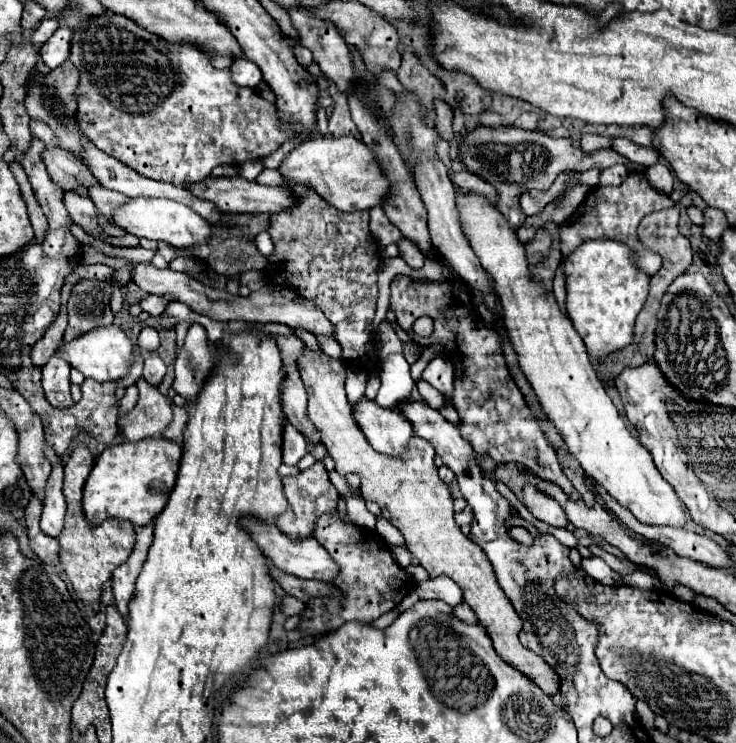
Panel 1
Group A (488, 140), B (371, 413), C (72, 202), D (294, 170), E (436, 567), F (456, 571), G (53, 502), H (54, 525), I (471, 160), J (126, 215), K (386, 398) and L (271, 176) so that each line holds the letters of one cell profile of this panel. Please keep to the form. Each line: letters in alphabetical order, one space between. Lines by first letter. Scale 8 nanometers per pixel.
A I
B
C
D
E F
G H
J
K
L

